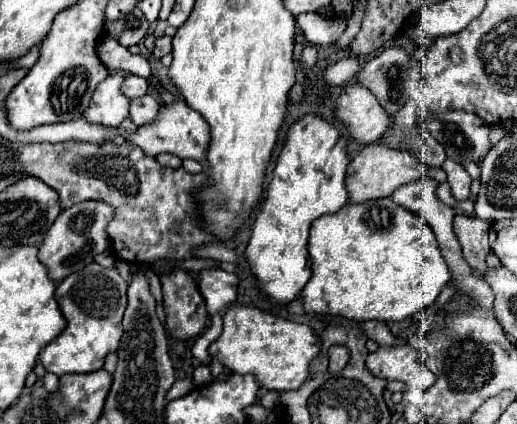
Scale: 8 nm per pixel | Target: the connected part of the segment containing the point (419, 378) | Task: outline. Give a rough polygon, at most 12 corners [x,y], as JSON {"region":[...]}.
{"region":[[411,344],[381,346],[367,368],[385,380],[427,390],[435,374]]}

